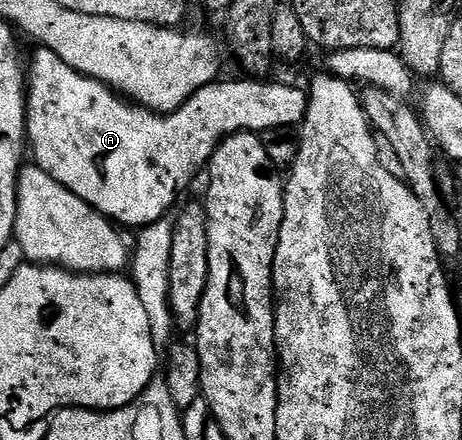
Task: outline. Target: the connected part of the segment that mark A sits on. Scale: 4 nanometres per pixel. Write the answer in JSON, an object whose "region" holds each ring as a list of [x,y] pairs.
{"region":[[[40,46],[38,50],[39,52],[32,57],[31,63],[29,59],[29,78],[25,83],[25,102],[27,104],[25,135],[29,140],[30,154],[31,151],[35,154],[34,166],[40,167],[45,173],[49,173],[49,177],[53,177],[53,181],[57,181],[57,185],[65,185],[65,189],[69,189],[69,193],[77,193],[77,197],[81,197],[81,201],[85,201],[95,211],[101,212],[106,219],[110,219],[112,223],[123,229],[126,229],[126,227],[142,229],[151,223],[156,223],[158,219],[164,218],[168,214],[167,210],[174,205],[175,198],[194,181],[195,174],[202,167],[204,170],[210,164],[213,153],[219,148],[220,143],[228,139],[229,136],[240,133],[262,133],[279,128],[295,129],[302,124],[303,118],[307,116],[308,92],[304,88],[302,91],[299,87],[286,87],[283,83],[263,83],[267,81],[256,81],[251,77],[243,77],[240,83],[223,83],[224,81],[206,83],[200,91],[193,92],[176,111],[156,113],[147,110],[145,107],[140,107],[134,102],[124,101],[107,84],[90,79],[87,75],[82,75],[77,69],[65,65],[65,61],[61,61],[61,57],[57,57],[57,53],[53,53],[49,48]]]}

